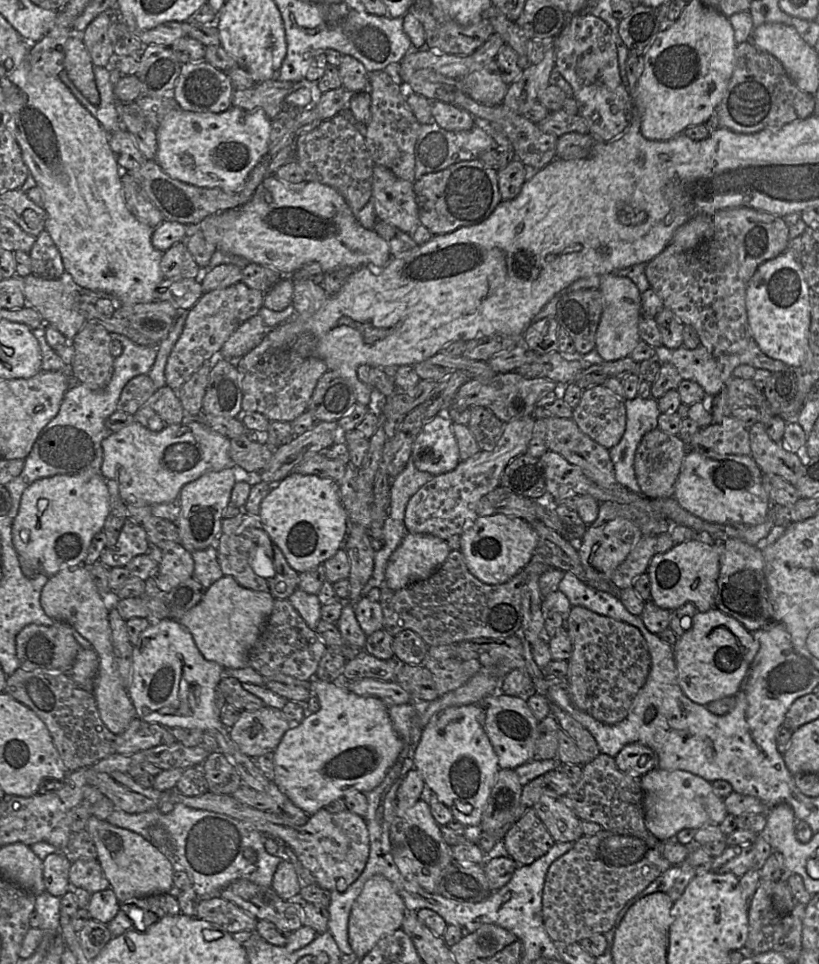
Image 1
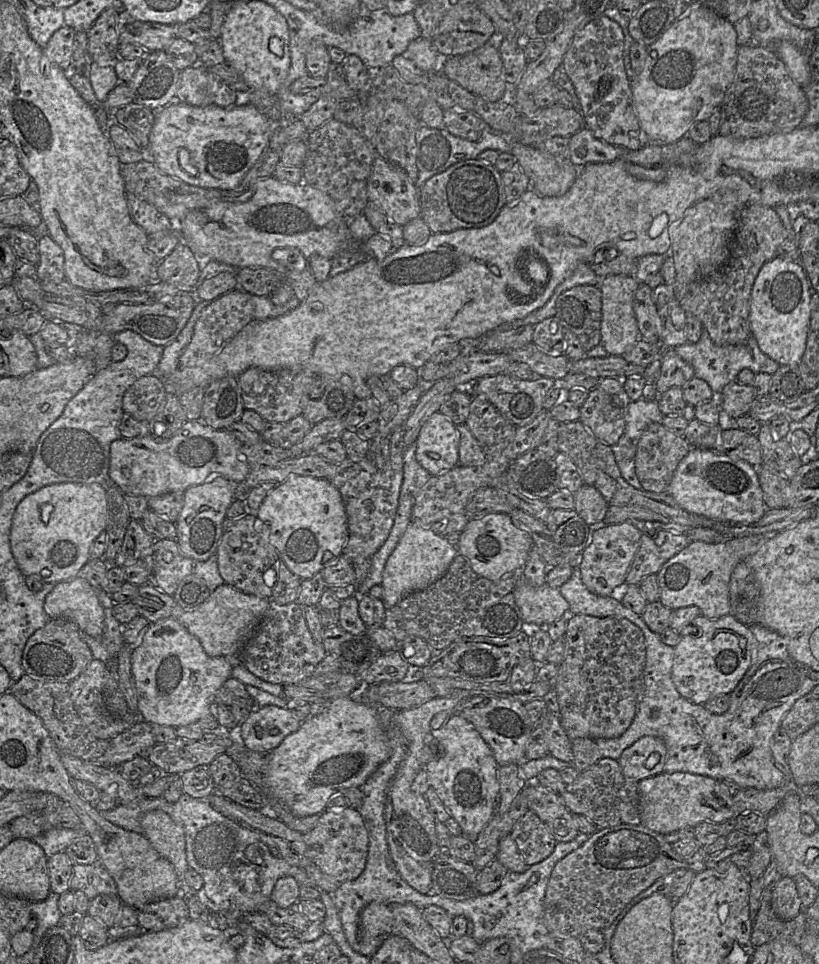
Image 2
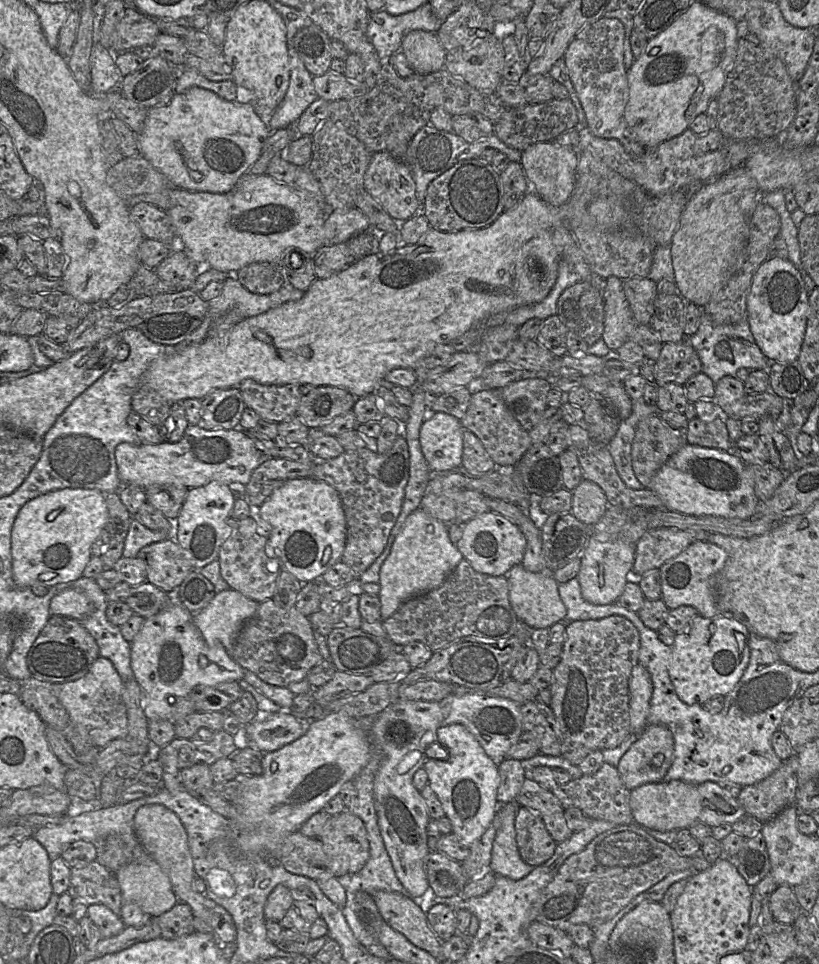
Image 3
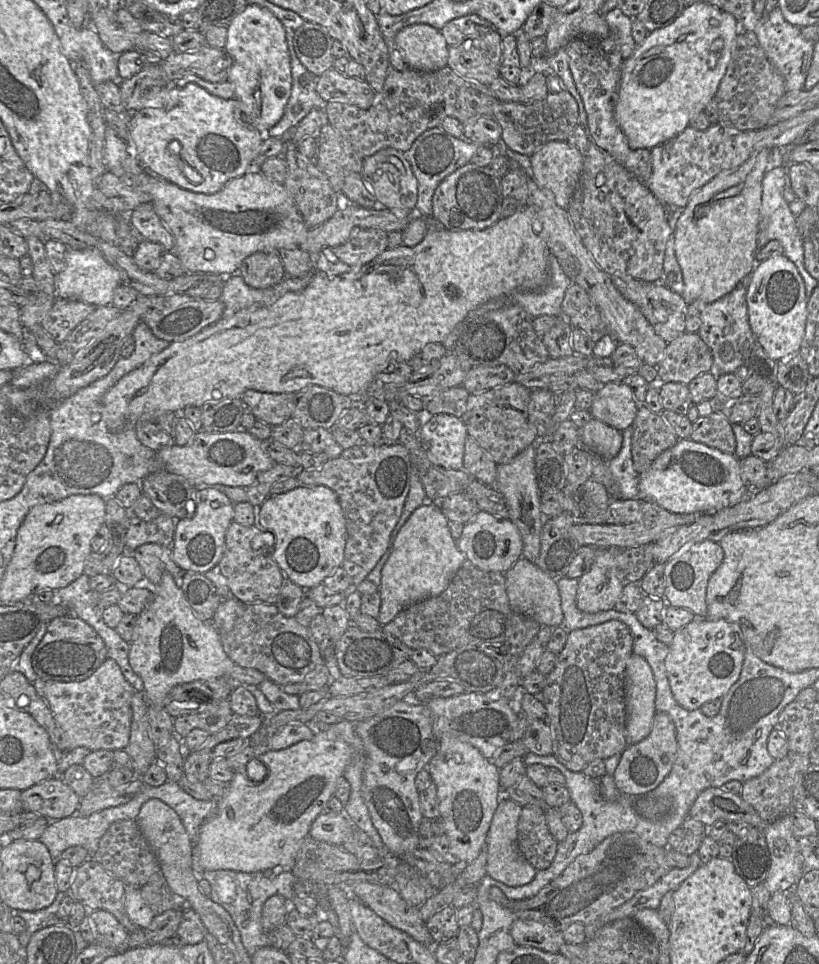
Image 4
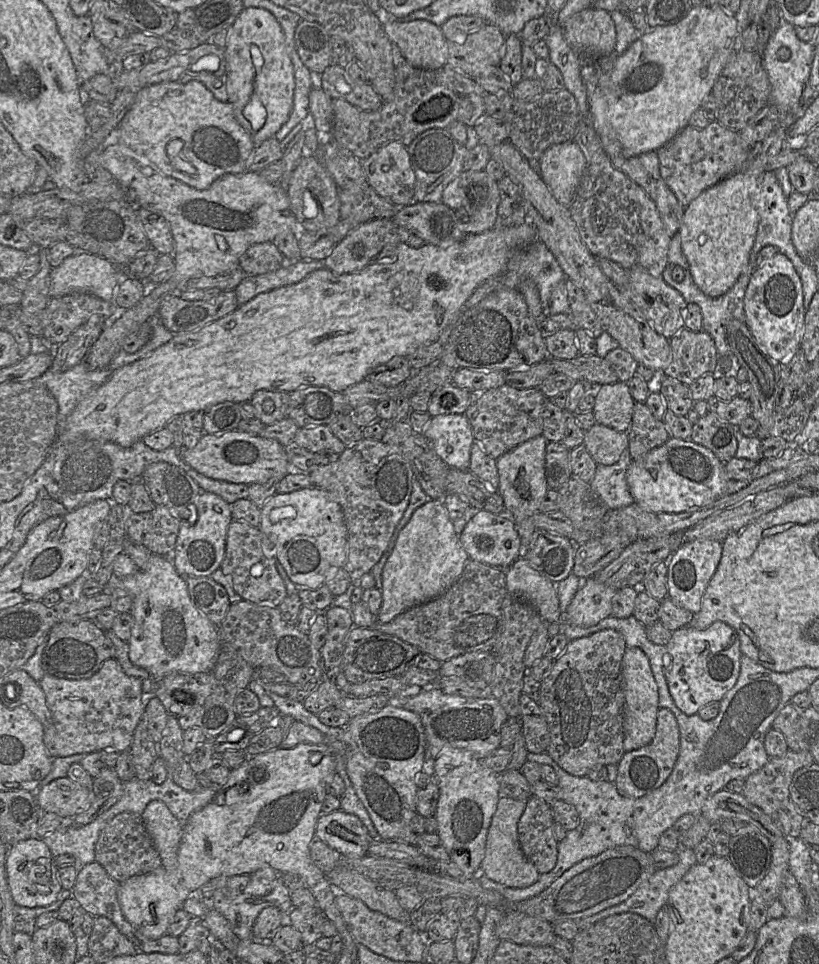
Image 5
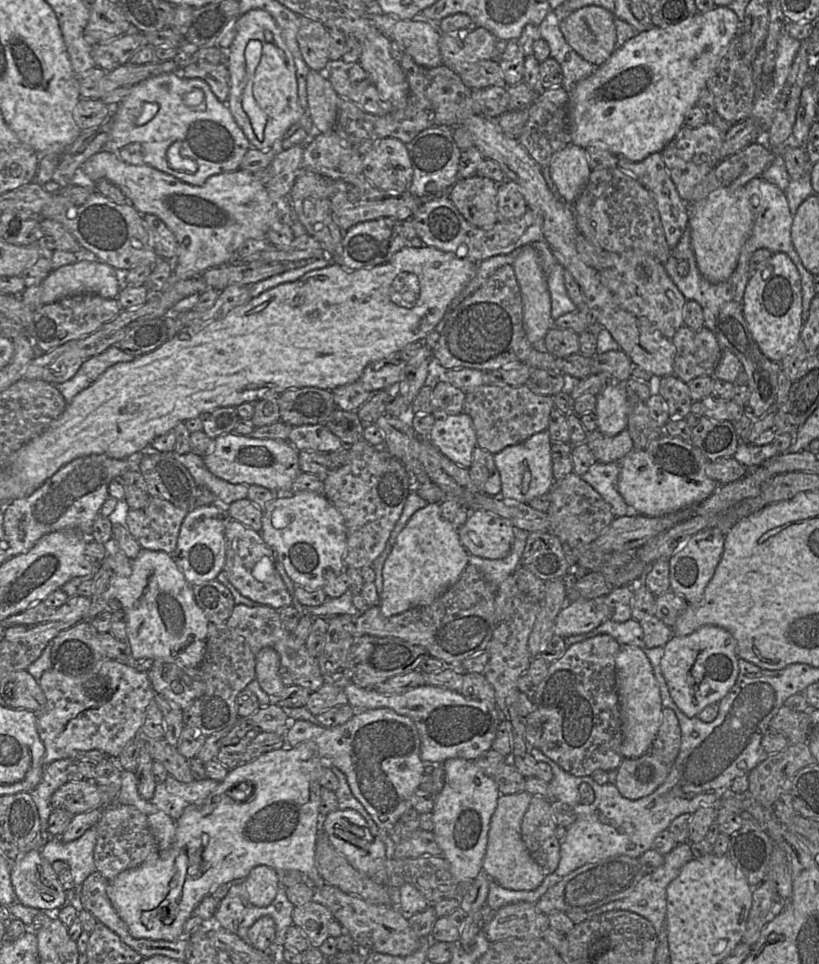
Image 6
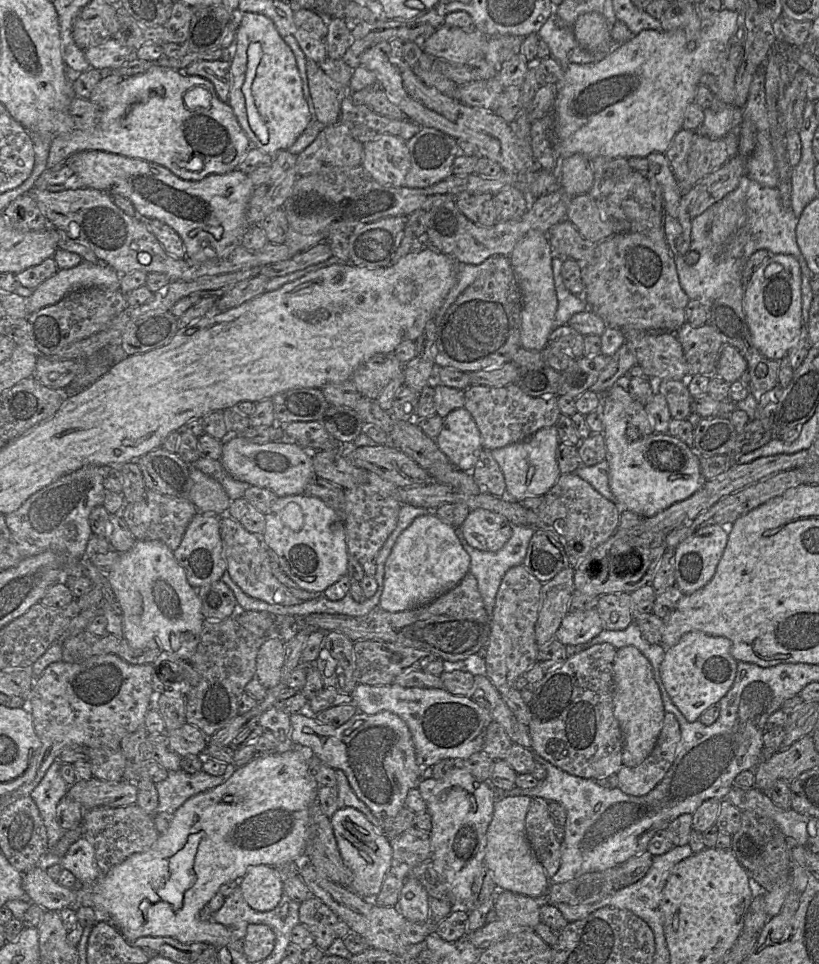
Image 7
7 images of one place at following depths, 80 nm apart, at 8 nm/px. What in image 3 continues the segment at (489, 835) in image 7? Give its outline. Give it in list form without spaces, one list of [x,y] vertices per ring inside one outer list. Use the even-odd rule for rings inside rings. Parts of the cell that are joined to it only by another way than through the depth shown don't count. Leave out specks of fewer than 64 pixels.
[[[516,802],[498,806],[500,826],[493,841],[489,866],[496,876],[505,876],[512,880],[526,877],[534,868],[522,860],[516,844],[514,824],[519,807]]]

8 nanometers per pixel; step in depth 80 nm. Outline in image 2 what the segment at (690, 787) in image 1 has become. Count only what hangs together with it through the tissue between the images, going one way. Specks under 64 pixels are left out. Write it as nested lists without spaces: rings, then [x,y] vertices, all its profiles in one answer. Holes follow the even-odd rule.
[[[662,772],[638,782],[641,824],[661,835],[695,827],[702,822],[720,824],[735,818],[739,813],[732,797],[723,791],[719,781],[688,772]]]

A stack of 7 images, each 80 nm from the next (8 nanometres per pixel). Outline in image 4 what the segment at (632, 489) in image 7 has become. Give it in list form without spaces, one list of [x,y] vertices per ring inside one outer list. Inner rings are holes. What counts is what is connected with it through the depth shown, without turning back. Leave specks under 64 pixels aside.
[[[627,381],[602,385],[590,408],[593,418],[622,432],[634,422],[637,404]],[[689,438],[678,440],[639,475],[640,497],[676,514],[704,514],[732,507],[752,493],[741,479],[739,460],[734,454],[721,452]]]

